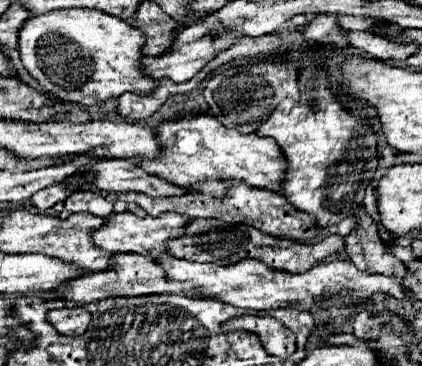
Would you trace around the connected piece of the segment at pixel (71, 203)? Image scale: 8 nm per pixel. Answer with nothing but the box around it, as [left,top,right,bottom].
[60,191,112,219]

